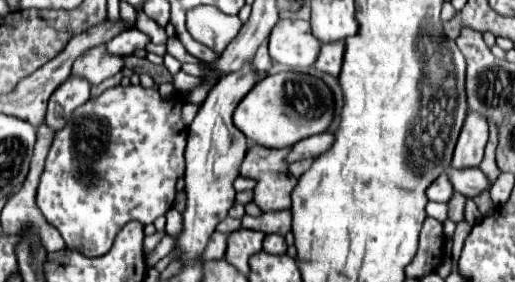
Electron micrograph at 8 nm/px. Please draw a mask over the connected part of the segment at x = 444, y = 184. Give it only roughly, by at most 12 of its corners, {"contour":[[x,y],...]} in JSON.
{"contour":[[447,173],[429,185],[429,201],[447,203],[453,197]]}

